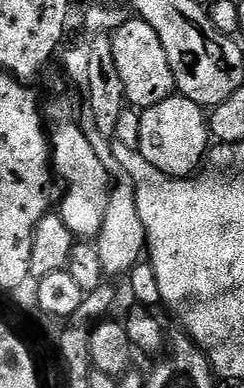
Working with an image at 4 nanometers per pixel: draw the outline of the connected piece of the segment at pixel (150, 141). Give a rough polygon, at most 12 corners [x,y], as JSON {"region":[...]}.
{"region":[[176,95],[139,113],[138,153],[170,177],[209,152],[204,106]]}

